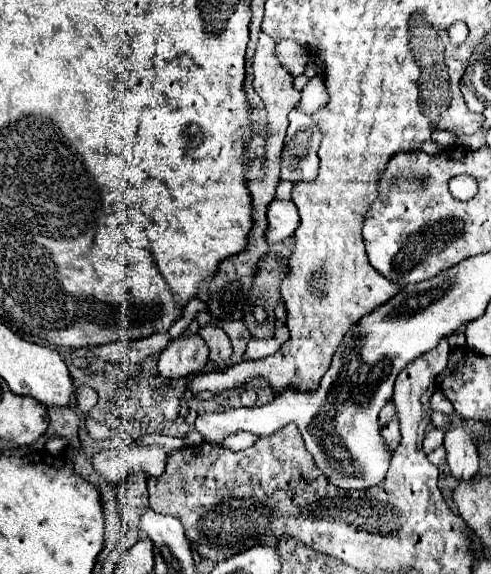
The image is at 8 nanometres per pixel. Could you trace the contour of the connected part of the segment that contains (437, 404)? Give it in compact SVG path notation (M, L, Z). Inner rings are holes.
M436 391L434 395L432 395L432 409L434 411L440 411L440 413L446 413L446 415L452 415L454 413L454 407L452 407L452 403L440 393L440 391Z

